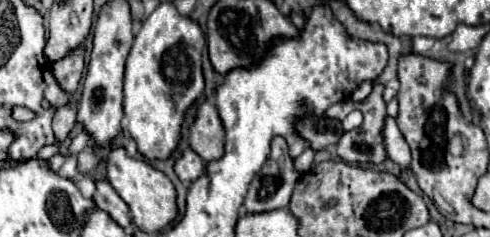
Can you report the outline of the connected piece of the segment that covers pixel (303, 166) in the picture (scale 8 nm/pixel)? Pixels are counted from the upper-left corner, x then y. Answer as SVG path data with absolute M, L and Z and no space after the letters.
M305 150L301 156L297 156L293 160L293 164L295 164L297 172L307 172L313 166L313 150Z

